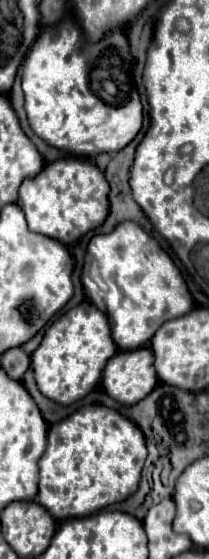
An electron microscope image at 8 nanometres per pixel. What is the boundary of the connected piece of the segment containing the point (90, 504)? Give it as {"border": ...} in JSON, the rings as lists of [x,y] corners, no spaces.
{"border":[[[101,405],[85,407],[51,425],[47,449],[39,459],[39,493],[35,501],[57,521],[89,517],[113,503],[125,501],[137,491],[145,459],[145,437],[133,421],[115,409]]]}

